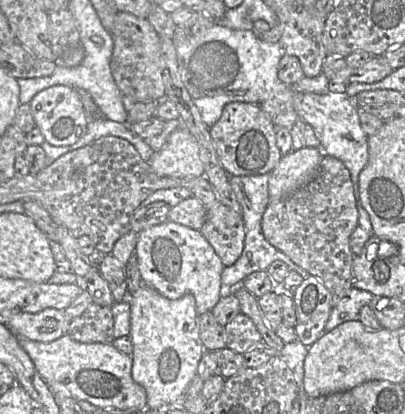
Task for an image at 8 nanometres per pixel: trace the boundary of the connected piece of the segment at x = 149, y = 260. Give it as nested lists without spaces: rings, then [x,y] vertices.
[[[168,220],[153,225],[138,233],[136,253],[143,283],[171,300],[192,294],[197,315],[211,311],[221,298],[224,265],[199,230]]]

